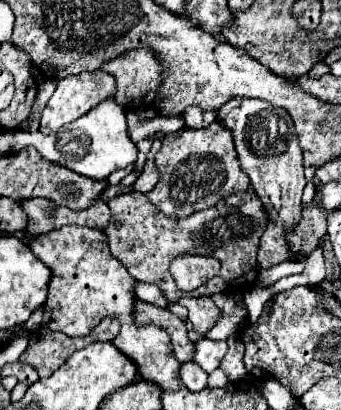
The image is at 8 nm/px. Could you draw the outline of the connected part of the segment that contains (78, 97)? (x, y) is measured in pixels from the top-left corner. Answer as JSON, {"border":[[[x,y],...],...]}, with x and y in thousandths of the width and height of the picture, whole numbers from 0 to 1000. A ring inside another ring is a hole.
{"border":[[[273,173],[273,178],[232,178],[232,183],[196,183],[173,193],[167,217],[155,237],[144,241],[138,261],[120,276],[120,324],[167,324],[185,305],[232,290],[255,271],[267,271],[279,256],[290,256],[308,237],[337,232],[337,198],[308,173]]]}

